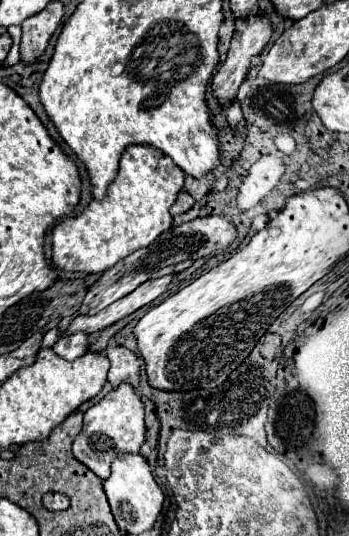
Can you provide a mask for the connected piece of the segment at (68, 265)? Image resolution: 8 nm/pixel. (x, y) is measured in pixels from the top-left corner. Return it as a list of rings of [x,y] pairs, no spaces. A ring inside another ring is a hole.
[[[127,145],[121,155],[119,173],[105,197],[91,201],[81,215],[69,217],[53,229],[53,263],[61,271],[103,273],[133,251],[149,247],[171,227],[173,217],[169,209],[177,201],[183,183],[185,173],[171,157],[151,145]]]

